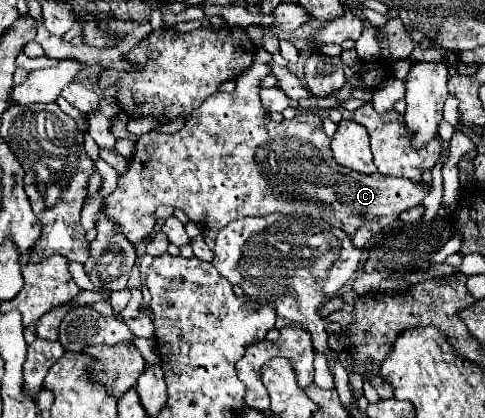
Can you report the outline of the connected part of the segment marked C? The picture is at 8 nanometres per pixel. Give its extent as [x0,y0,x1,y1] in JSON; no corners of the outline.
[105,63,431,249]

